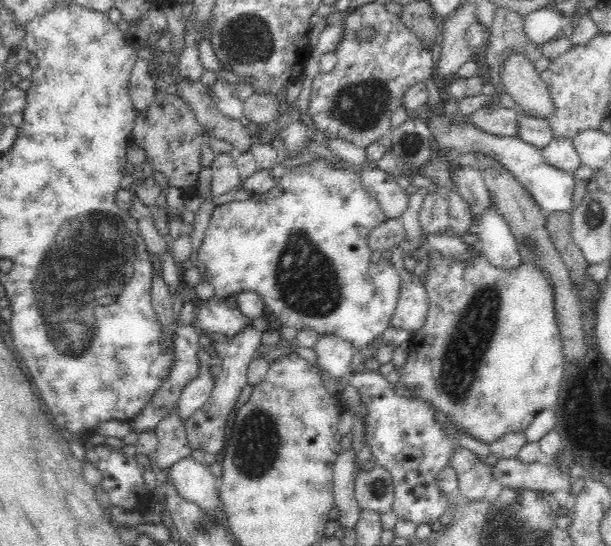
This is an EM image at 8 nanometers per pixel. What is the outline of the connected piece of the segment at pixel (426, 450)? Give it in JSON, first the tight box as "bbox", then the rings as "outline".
{"bbox":[338,369,460,526],"outline":[[[354,369],[338,381],[344,390],[349,388],[359,394],[366,415],[366,445],[368,445],[375,463],[389,471],[392,476],[394,497],[392,497],[390,509],[396,513],[398,518],[414,522],[417,526],[421,523],[430,525],[439,521],[444,513],[448,513],[450,501],[448,494],[438,487],[437,475],[450,466],[450,459],[460,445],[458,440],[446,433],[442,424],[436,420],[434,417],[436,409],[422,398],[397,395],[392,385],[378,371],[372,372],[365,369],[357,372]]]}

